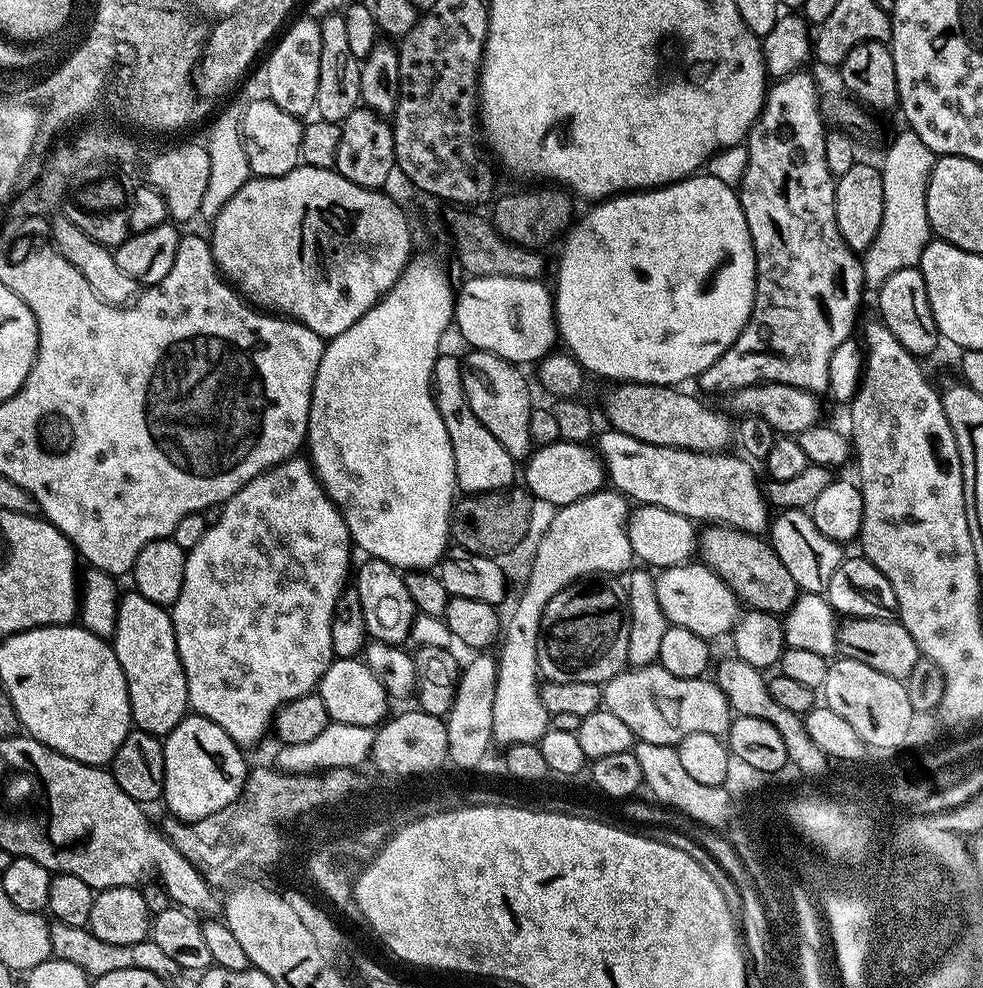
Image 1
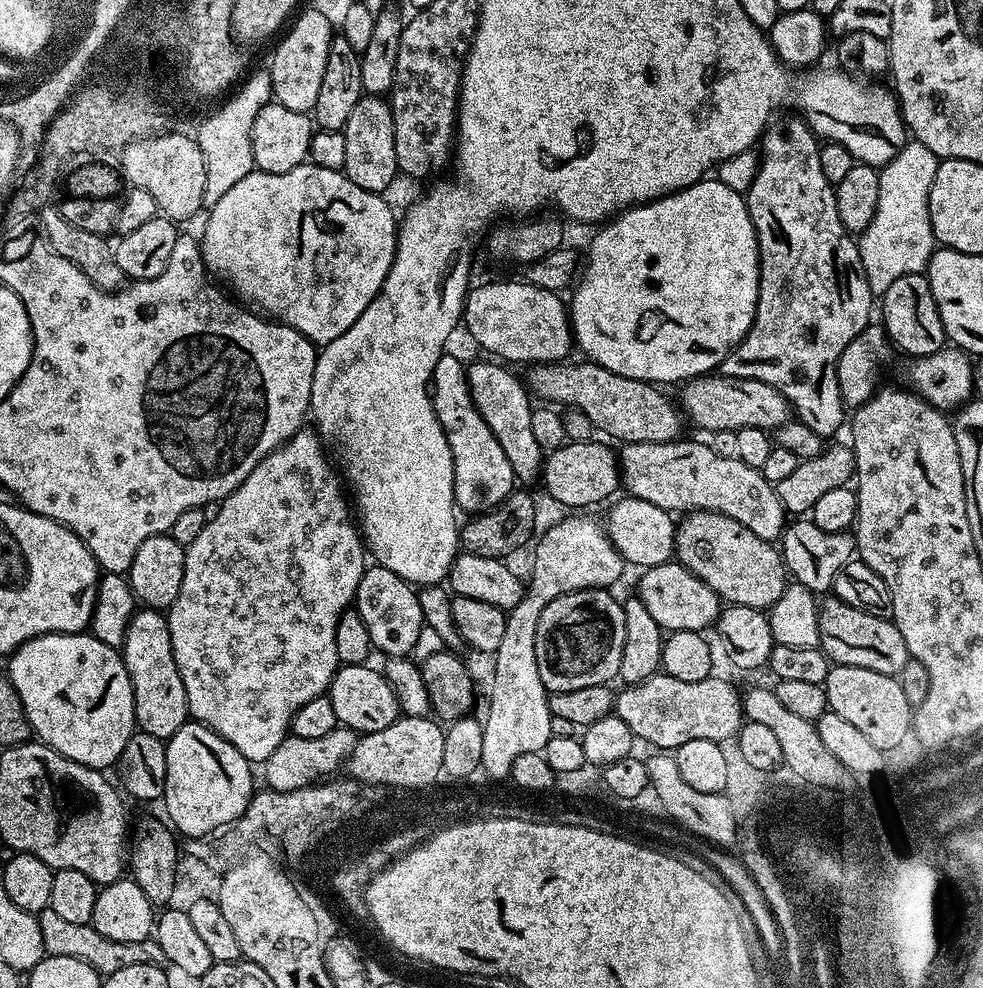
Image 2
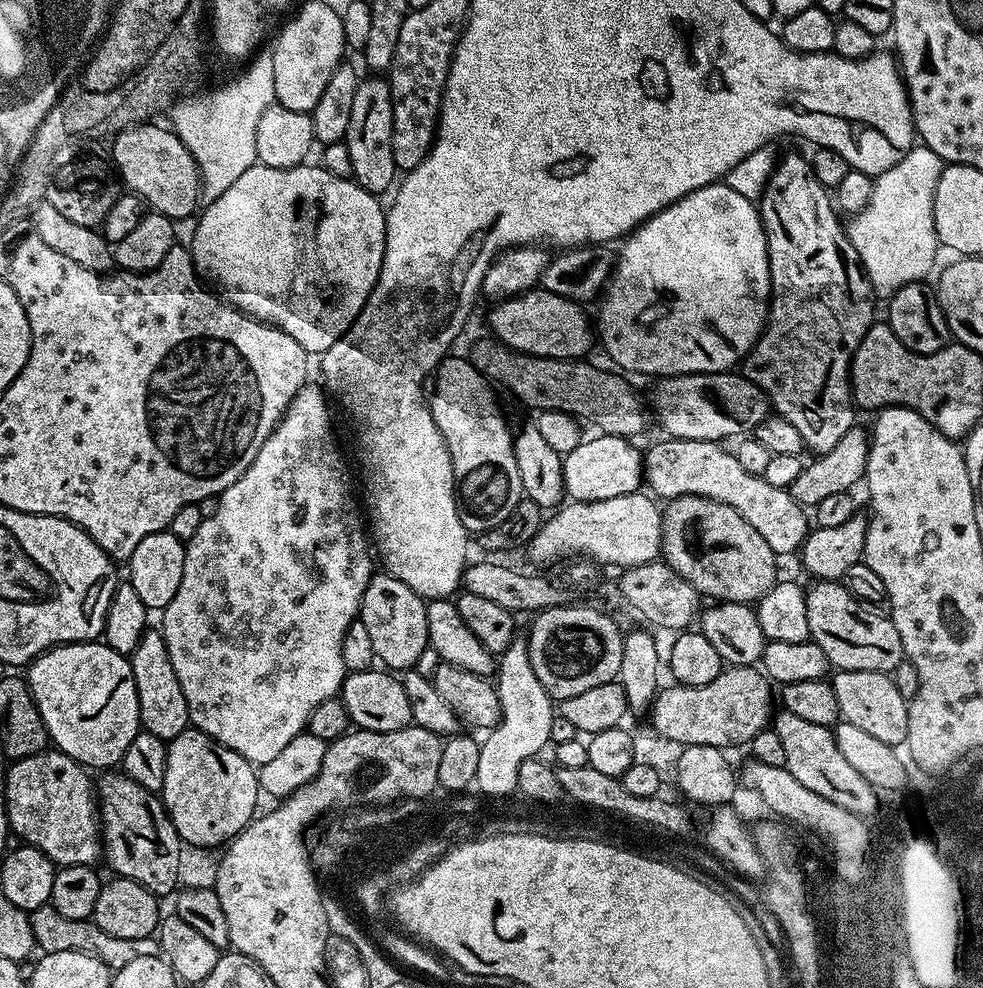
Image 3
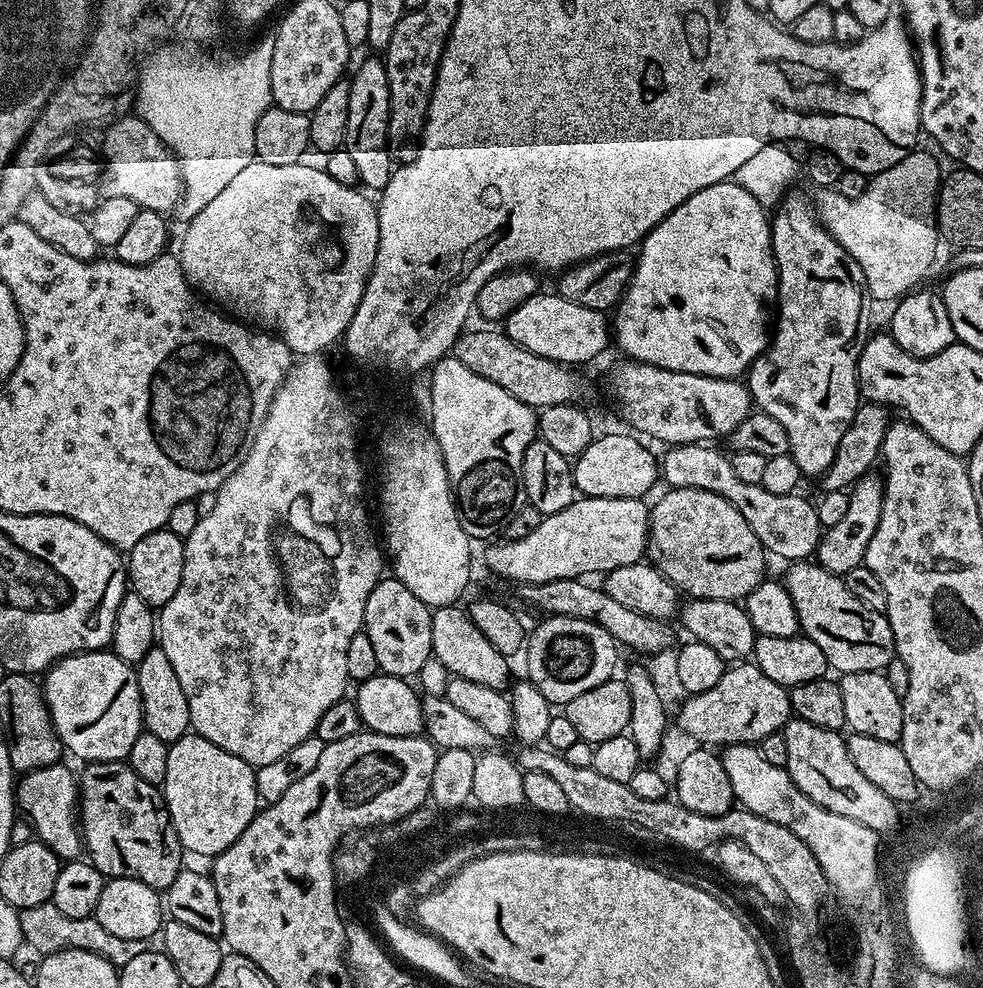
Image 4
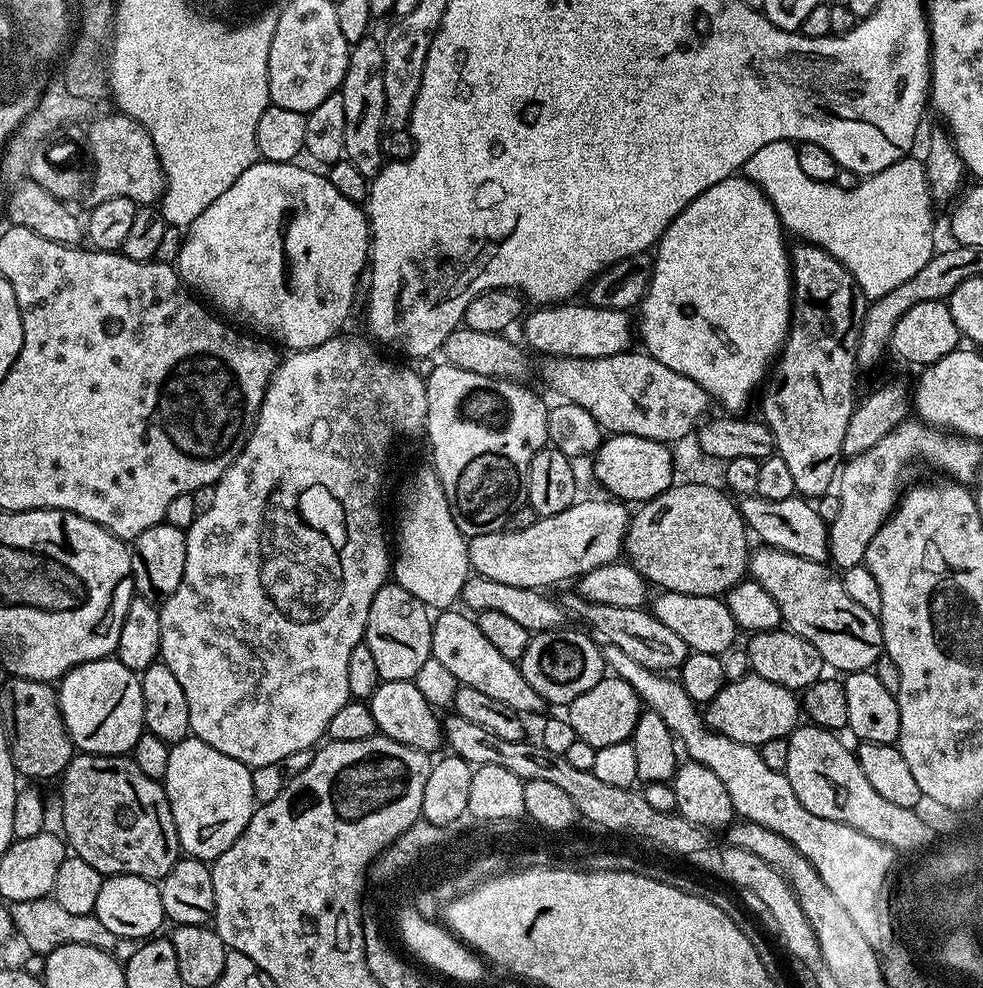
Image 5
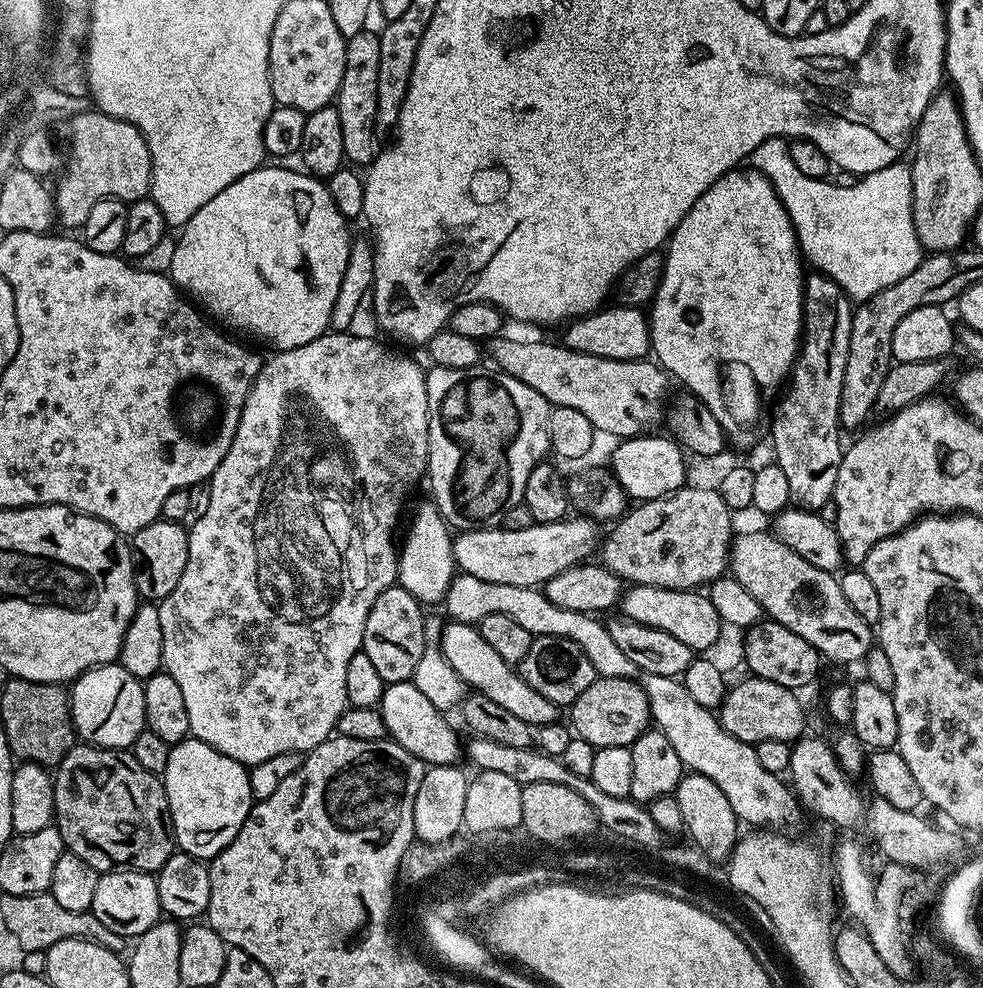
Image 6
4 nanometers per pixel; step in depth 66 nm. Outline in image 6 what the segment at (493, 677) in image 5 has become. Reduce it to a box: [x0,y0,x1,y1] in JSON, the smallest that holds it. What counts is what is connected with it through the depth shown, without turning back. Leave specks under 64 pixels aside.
[439,620,561,726]

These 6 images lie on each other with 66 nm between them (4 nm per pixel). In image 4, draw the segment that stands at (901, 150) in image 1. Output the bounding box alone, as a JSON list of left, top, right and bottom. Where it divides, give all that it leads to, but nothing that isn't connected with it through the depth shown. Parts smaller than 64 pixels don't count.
[814,150,940,301]

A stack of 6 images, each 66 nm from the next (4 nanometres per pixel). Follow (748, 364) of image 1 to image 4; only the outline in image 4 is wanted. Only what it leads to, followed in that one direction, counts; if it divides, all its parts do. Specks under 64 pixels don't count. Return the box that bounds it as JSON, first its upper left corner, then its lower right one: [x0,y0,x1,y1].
[746,195,866,477]

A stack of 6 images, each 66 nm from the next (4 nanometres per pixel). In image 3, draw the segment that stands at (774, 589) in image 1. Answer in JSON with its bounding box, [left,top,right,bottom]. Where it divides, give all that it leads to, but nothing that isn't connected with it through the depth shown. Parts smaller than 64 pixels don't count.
[662,496,777,604]

